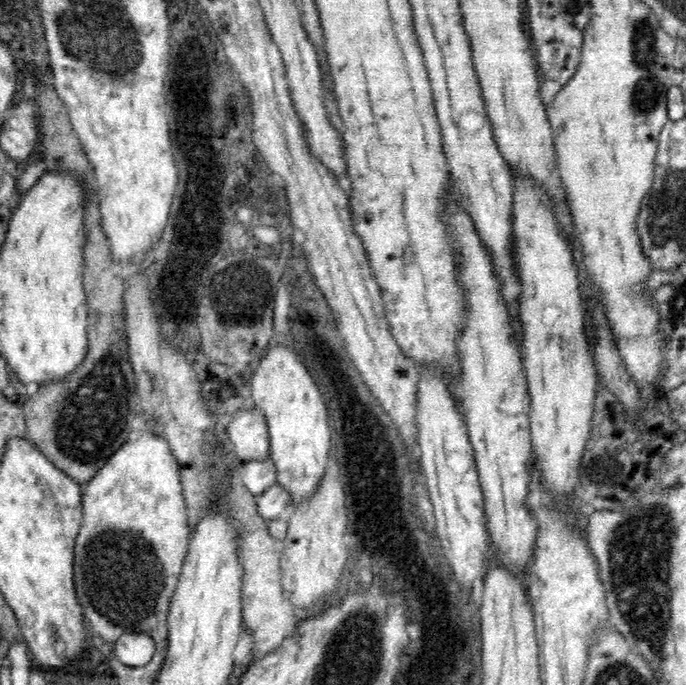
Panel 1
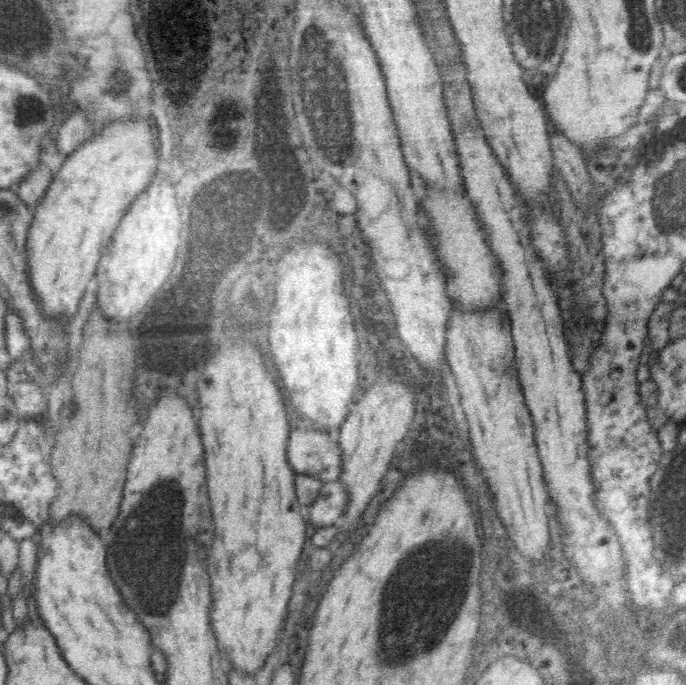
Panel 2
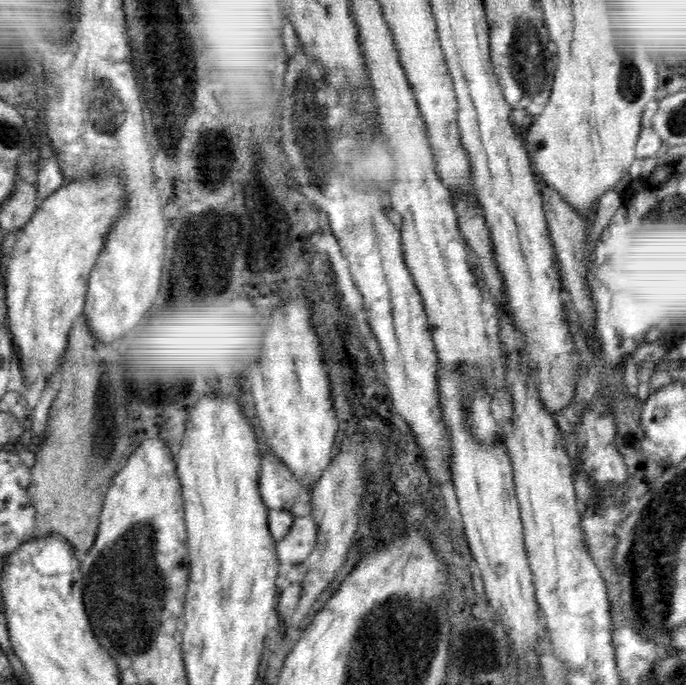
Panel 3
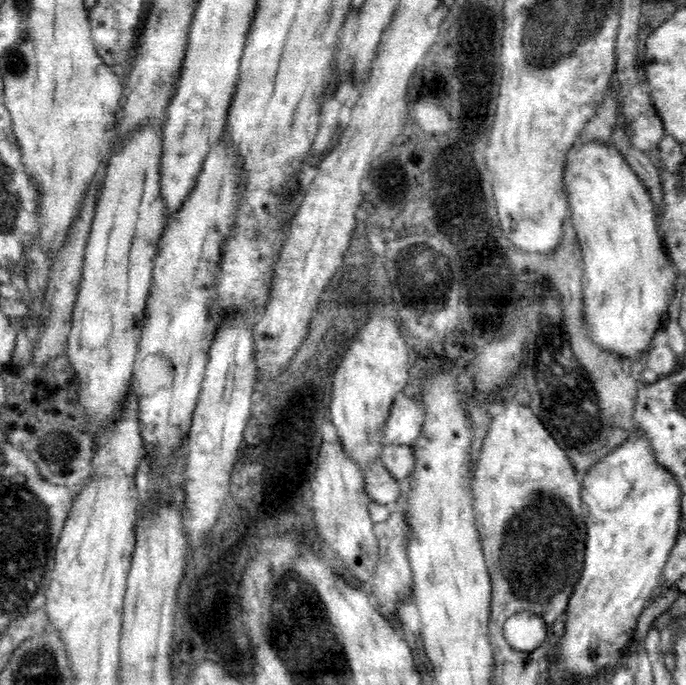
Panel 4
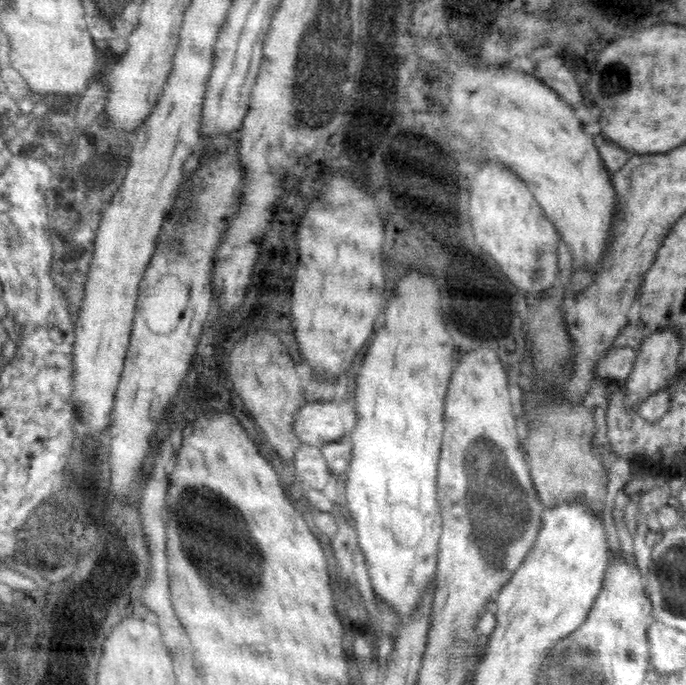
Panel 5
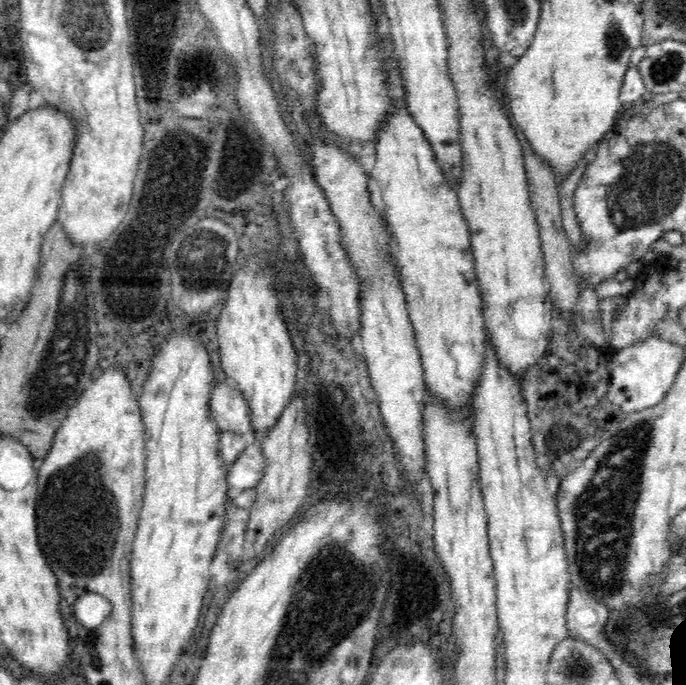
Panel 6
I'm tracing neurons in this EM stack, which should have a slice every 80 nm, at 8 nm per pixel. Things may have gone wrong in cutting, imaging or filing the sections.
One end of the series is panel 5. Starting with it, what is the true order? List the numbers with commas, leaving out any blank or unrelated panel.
5, 2, 3, 6, 4, 1

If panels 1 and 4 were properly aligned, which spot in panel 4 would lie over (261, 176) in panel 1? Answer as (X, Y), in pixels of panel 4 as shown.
(404, 159)

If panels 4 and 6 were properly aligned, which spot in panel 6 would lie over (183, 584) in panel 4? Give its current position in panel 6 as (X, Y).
(434, 574)

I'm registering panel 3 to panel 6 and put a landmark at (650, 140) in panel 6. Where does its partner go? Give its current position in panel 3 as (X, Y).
(673, 191)

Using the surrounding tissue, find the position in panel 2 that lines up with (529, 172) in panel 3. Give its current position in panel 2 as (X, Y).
(542, 131)

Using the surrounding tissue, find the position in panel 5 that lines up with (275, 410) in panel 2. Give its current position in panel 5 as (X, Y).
(375, 376)

